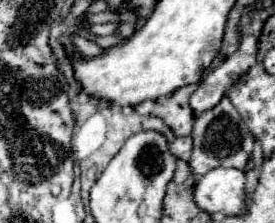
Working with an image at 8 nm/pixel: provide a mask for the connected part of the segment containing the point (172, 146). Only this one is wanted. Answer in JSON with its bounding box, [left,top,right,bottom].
[169,137,193,157]

